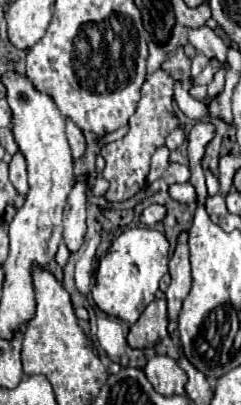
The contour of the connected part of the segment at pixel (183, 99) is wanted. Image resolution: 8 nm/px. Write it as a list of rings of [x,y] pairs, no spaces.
[[[179,82],[175,84],[175,102],[177,102],[179,110],[181,110],[185,116],[193,118],[193,120],[201,120],[201,118],[207,114],[207,104],[193,100],[193,98],[189,96],[189,92],[187,92]]]

